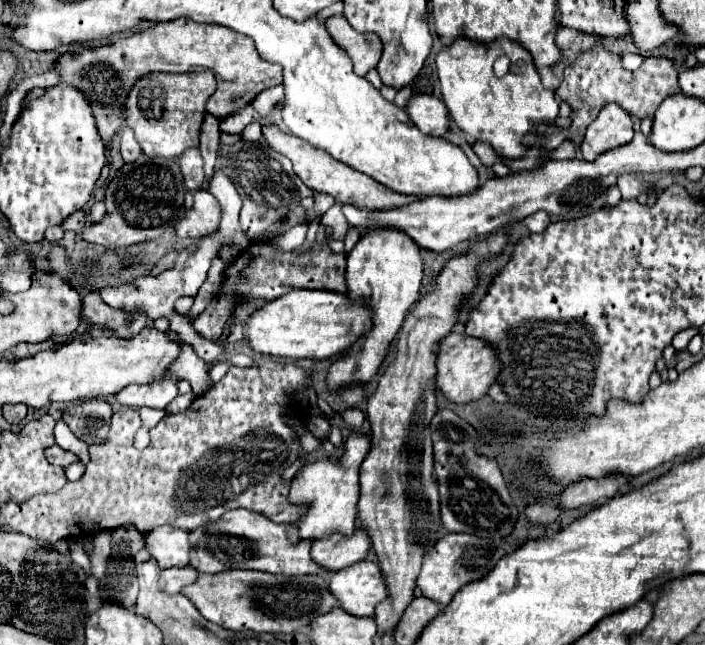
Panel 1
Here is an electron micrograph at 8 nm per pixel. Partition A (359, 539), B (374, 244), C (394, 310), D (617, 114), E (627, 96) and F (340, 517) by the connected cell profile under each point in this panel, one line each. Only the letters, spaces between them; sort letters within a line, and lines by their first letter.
A
B C
D
E
F

